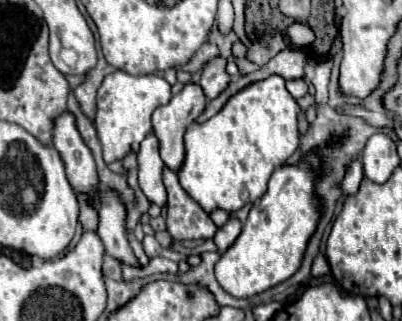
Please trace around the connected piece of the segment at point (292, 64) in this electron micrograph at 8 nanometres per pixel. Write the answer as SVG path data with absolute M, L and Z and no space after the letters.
M285 48L281 50L277 56L273 56L263 68L259 68L257 72L251 72L251 74L245 74L233 82L229 82L229 86L215 98L215 100L209 100L207 108L203 110L203 114L195 120L195 122L205 122L207 118L211 118L215 112L219 112L223 108L223 104L235 94L239 92L241 88L245 88L247 84L251 82L257 82L257 80L263 80L271 74L281 74L285 80L293 80L293 78L303 78L303 66L305 66L305 54L299 50L299 48Z

